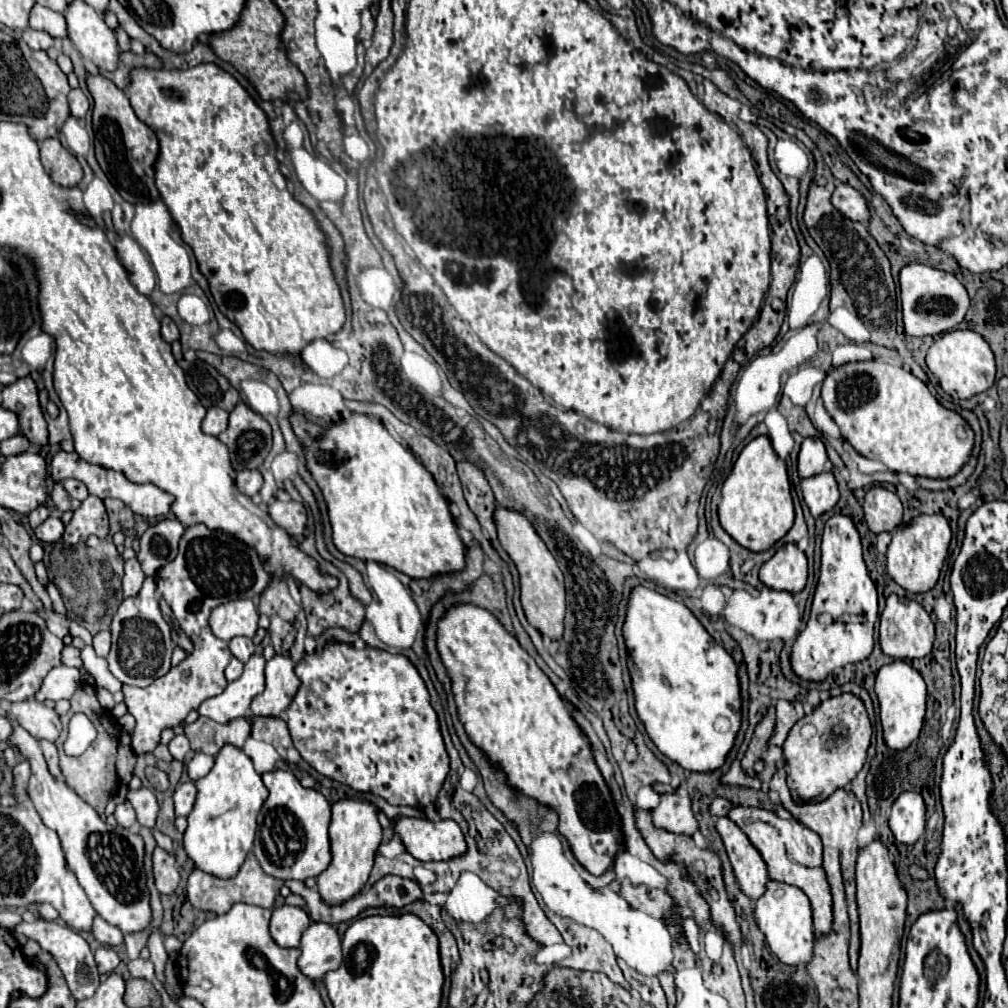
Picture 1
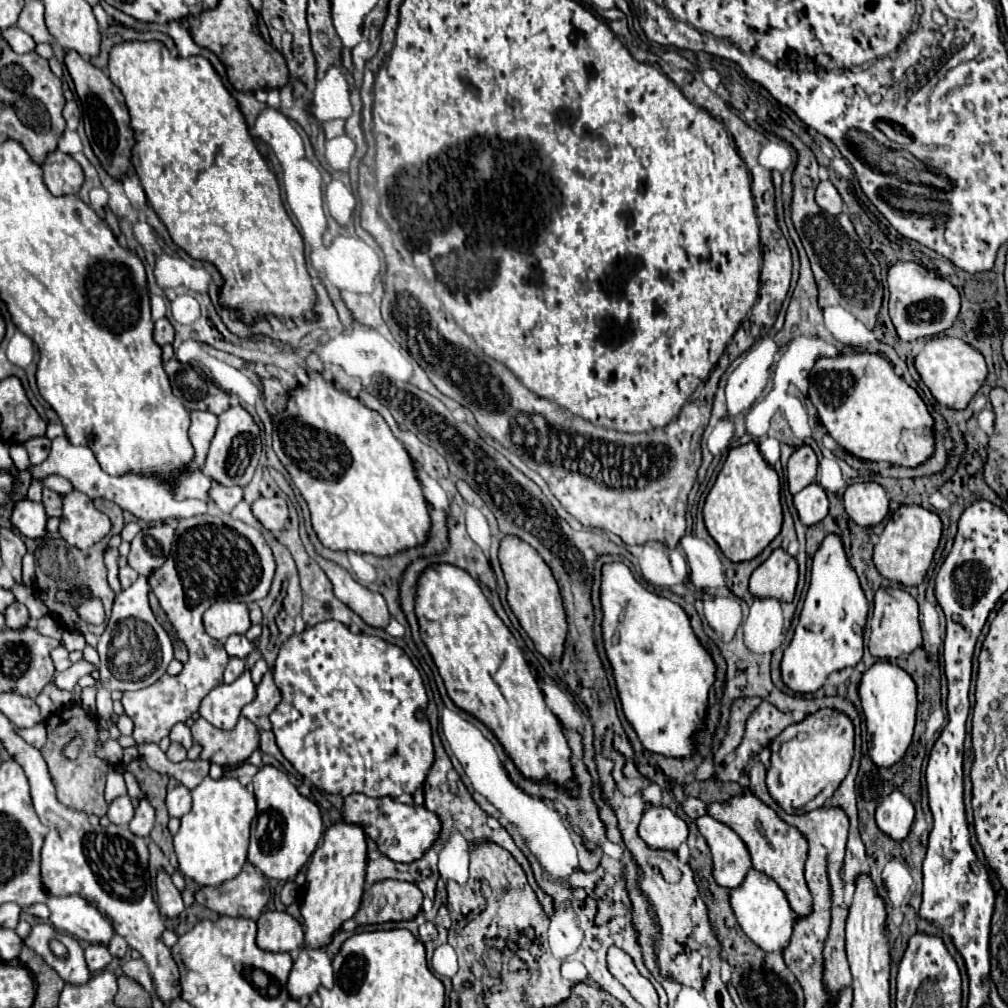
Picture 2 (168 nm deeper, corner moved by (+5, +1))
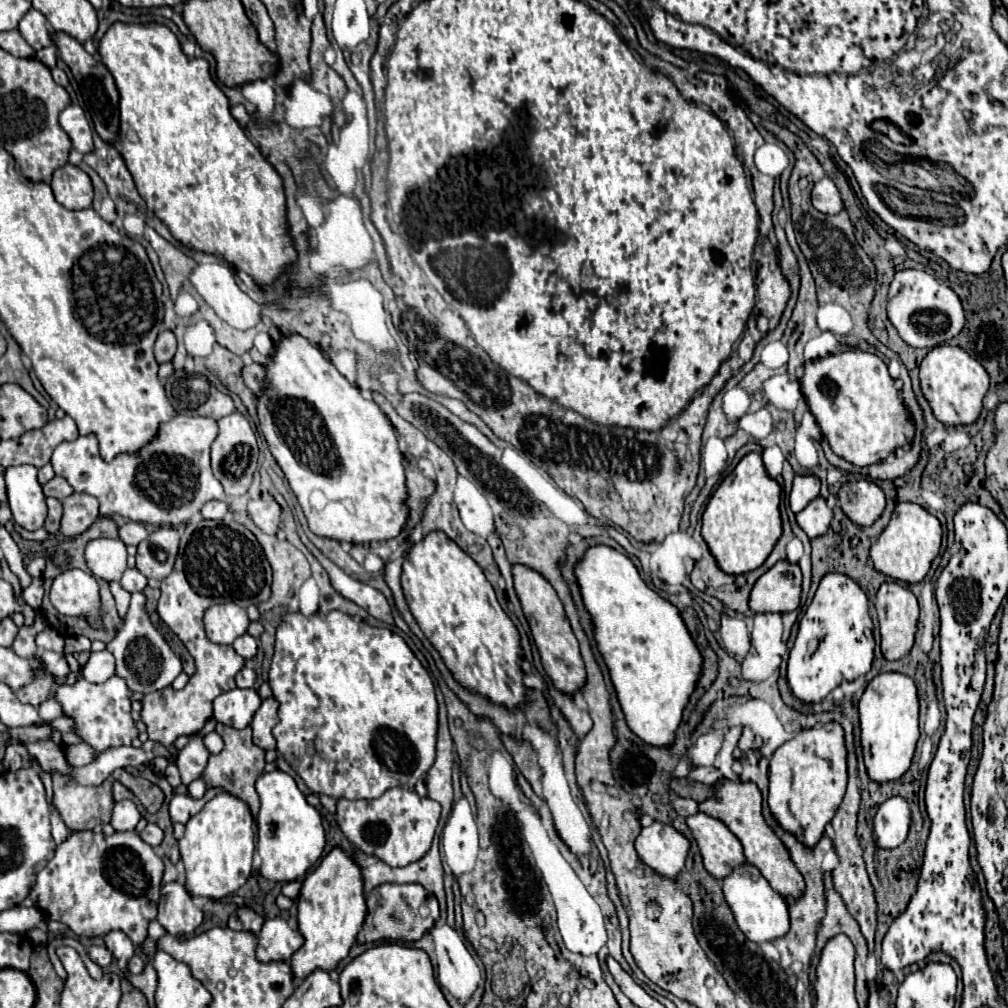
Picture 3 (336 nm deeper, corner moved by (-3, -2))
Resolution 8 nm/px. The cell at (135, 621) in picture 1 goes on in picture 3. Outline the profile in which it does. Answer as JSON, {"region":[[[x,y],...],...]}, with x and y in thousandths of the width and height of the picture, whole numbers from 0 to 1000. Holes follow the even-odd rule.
{"region":[[[133,587],[129,595],[129,603],[123,611],[121,623],[115,627],[113,635],[105,639],[105,645],[113,649],[115,653],[115,671],[123,673],[127,683],[131,687],[147,688],[161,685],[173,677],[173,673],[181,667],[179,653],[171,647],[163,631],[155,625],[155,621],[149,617],[149,611],[145,607],[145,591],[143,587]]]}

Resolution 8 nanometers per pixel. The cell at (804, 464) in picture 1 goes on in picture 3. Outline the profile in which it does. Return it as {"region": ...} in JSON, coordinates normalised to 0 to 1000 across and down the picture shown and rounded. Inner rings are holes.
{"region":[[[792,470],[788,474],[788,482],[784,488],[784,504],[786,508],[794,508],[796,504],[800,504],[800,500],[804,496],[808,496],[813,488],[813,474],[808,470]]]}

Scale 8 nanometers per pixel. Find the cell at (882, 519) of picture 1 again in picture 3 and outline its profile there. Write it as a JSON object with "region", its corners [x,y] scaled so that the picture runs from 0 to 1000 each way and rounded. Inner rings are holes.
{"region":[[[861,476],[841,478],[831,488],[833,504],[851,522],[865,522],[879,504],[879,494],[873,482]]]}

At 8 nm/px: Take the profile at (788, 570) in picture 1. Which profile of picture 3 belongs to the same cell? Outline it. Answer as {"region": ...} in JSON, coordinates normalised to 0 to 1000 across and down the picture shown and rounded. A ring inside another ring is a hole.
{"region":[[[774,556],[750,575],[744,589],[744,603],[748,607],[790,605],[794,599],[794,581],[796,581],[794,562]]]}

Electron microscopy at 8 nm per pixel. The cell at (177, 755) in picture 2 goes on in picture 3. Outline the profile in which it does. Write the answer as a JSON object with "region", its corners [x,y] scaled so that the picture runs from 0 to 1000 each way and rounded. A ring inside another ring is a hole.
{"region":[[[194,730],[192,734],[188,734],[181,744],[179,744],[179,750],[177,750],[177,764],[179,764],[179,770],[181,770],[181,776],[183,778],[188,778],[190,774],[194,774],[200,766],[202,766],[202,760],[206,756],[206,744],[202,742],[200,738],[200,732]]]}

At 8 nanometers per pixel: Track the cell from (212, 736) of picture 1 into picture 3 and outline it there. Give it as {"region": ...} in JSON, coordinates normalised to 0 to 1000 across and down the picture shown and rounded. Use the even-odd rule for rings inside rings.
{"region":[[[214,718],[214,726],[220,730],[222,734],[222,744],[218,748],[208,750],[204,764],[200,768],[200,772],[204,774],[206,780],[220,780],[224,786],[230,786],[232,790],[238,790],[250,804],[250,808],[254,810],[256,802],[258,802],[258,794],[252,782],[254,772],[260,768],[262,764],[262,744],[258,740],[254,740],[250,736],[250,722],[242,722],[242,724],[234,724],[230,720],[222,720],[222,718]]]}

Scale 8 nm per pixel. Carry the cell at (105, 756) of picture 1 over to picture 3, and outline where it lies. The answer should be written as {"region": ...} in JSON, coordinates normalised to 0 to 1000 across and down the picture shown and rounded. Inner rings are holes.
{"region":[[[123,762],[115,763],[99,780],[81,780],[77,778],[69,768],[60,768],[54,766],[52,774],[54,774],[54,800],[58,802],[62,813],[65,815],[67,823],[91,823],[96,818],[104,818],[109,816],[111,803],[114,795],[111,792],[111,778],[117,774],[123,778],[123,772],[132,770]]]}

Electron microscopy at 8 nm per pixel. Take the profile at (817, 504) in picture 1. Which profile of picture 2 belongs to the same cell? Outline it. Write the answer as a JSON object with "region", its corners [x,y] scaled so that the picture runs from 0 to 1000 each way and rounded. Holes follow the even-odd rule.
{"region":[[[804,479],[794,489],[788,491],[788,503],[798,523],[806,523],[821,511],[819,487],[812,479]]]}

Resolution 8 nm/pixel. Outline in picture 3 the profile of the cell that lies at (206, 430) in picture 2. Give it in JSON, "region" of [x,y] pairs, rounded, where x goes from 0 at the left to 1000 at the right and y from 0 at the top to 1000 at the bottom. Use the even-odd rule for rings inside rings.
{"region":[[[177,411],[175,417],[163,421],[159,433],[137,450],[115,452],[111,458],[103,458],[97,448],[95,433],[79,433],[54,446],[52,462],[56,472],[65,474],[75,488],[97,494],[101,512],[119,510],[133,518],[177,522],[198,510],[206,496],[224,496],[208,464],[208,442],[214,433],[216,419],[212,415]]]}

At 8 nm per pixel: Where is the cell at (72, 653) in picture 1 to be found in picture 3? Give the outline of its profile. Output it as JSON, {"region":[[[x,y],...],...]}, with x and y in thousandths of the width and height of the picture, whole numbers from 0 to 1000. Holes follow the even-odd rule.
{"region":[[[42,647],[40,653],[44,655],[48,667],[50,667],[58,677],[62,677],[62,675],[65,673],[65,669],[69,667],[63,649],[58,649],[58,647]]]}

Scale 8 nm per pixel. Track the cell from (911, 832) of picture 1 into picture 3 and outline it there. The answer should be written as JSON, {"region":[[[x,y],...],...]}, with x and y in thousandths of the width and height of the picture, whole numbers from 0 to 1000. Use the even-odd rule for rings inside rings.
{"region":[[[895,790],[881,792],[867,810],[867,827],[873,841],[893,839],[903,823],[903,798]]]}

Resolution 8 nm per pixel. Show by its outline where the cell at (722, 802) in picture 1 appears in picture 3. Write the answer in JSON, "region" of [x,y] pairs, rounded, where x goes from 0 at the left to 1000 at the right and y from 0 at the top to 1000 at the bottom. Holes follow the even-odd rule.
{"region":[[[671,792],[671,794],[667,796],[667,800],[669,800],[669,804],[671,804],[675,810],[679,810],[679,812],[692,808],[692,796],[688,796],[687,792]]]}

